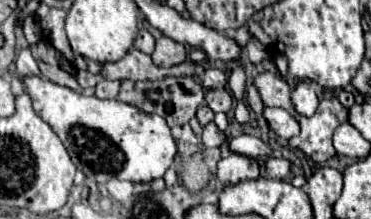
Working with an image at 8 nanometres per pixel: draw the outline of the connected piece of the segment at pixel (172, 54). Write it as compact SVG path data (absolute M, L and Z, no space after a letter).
M161 36L157 40L157 46L155 46L155 56L153 56L153 62L157 66L175 66L175 64L181 64L185 62L187 58L187 50L183 44L167 38L167 36Z

